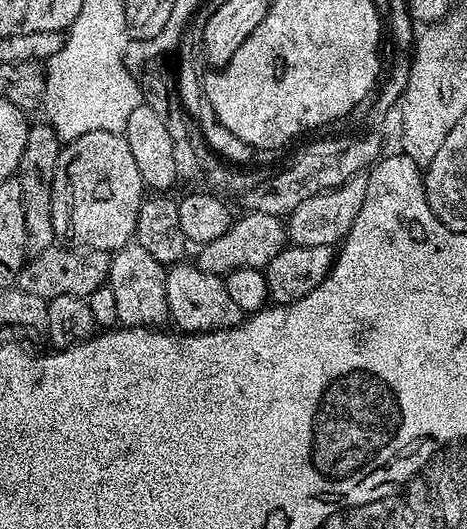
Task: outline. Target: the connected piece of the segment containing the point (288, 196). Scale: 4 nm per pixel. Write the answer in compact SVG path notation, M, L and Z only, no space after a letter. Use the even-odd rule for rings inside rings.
M326 138L323 142L314 142L291 166L283 168L279 174L274 174L265 181L259 180L250 190L246 190L240 196L242 210L252 214L267 214L285 219L304 200L312 200L312 196L323 194L325 190L335 190L338 186L343 186L352 176L369 171L370 167L378 161L383 153L382 142L378 138Z

